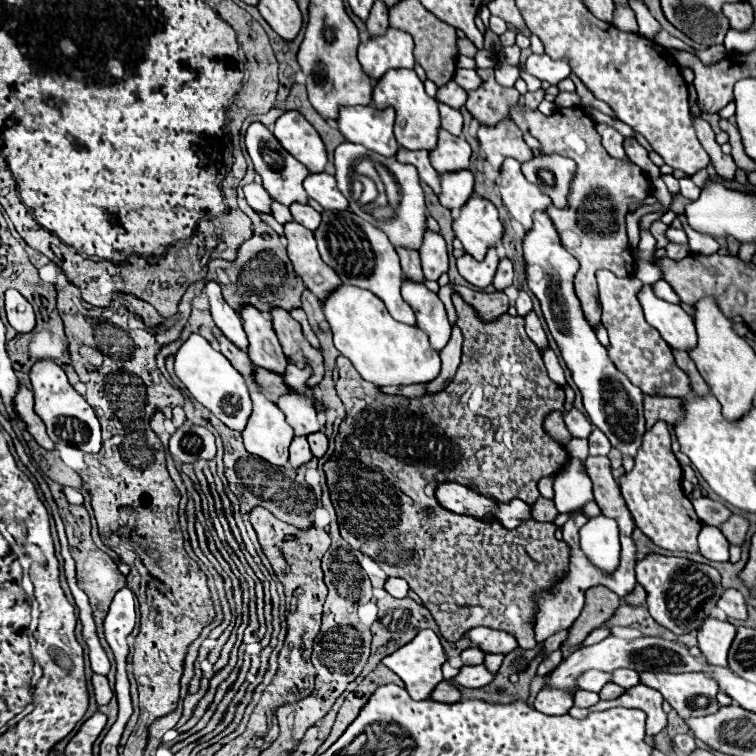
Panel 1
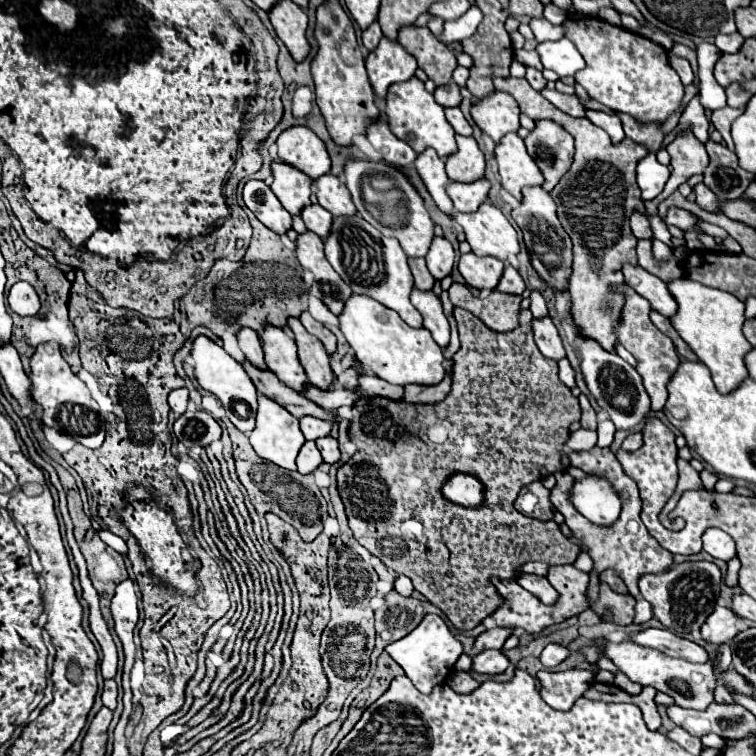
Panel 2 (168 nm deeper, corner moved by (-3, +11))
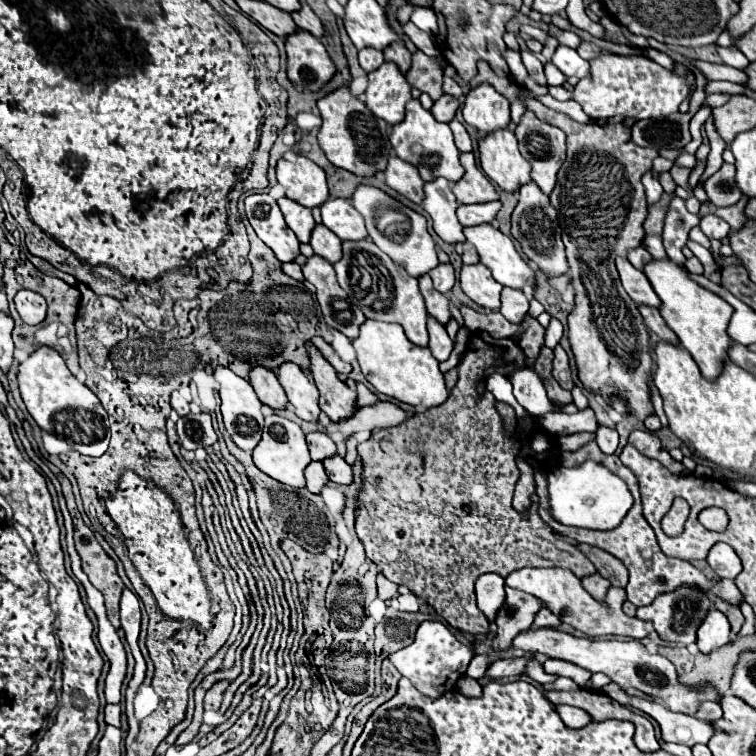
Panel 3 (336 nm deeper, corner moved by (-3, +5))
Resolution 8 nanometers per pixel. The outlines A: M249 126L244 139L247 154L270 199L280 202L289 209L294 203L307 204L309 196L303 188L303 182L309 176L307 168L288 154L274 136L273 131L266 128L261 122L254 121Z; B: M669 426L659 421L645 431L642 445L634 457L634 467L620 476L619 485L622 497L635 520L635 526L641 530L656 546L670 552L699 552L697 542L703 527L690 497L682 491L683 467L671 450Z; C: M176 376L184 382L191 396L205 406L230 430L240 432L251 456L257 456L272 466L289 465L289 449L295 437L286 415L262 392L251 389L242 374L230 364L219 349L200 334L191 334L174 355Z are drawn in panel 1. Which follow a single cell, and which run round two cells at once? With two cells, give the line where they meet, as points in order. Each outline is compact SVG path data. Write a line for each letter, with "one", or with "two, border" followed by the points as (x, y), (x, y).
A: one
B: one
C: two, border (251, 389), (248, 393), (252, 409), (241, 433)

